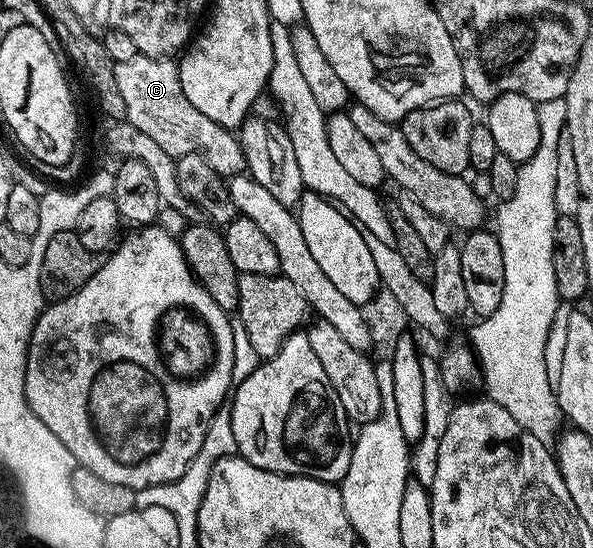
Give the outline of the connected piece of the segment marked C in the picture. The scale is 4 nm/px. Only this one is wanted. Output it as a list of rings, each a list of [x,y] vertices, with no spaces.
[[[139,55],[127,62],[114,62],[114,74],[116,75],[116,87],[120,87],[120,96],[124,99],[125,120],[144,135],[148,135],[148,139],[160,143],[160,147],[164,147],[164,151],[168,151],[170,157],[177,159],[189,153],[200,153],[202,158],[224,179],[237,177],[245,170],[246,160],[242,154],[242,144],[239,143],[237,136],[220,123],[212,123],[212,119],[208,119],[208,115],[196,111],[196,107],[192,107],[192,103],[188,103],[188,99],[184,99],[184,91],[180,87],[178,66],[173,60],[165,57]]]

